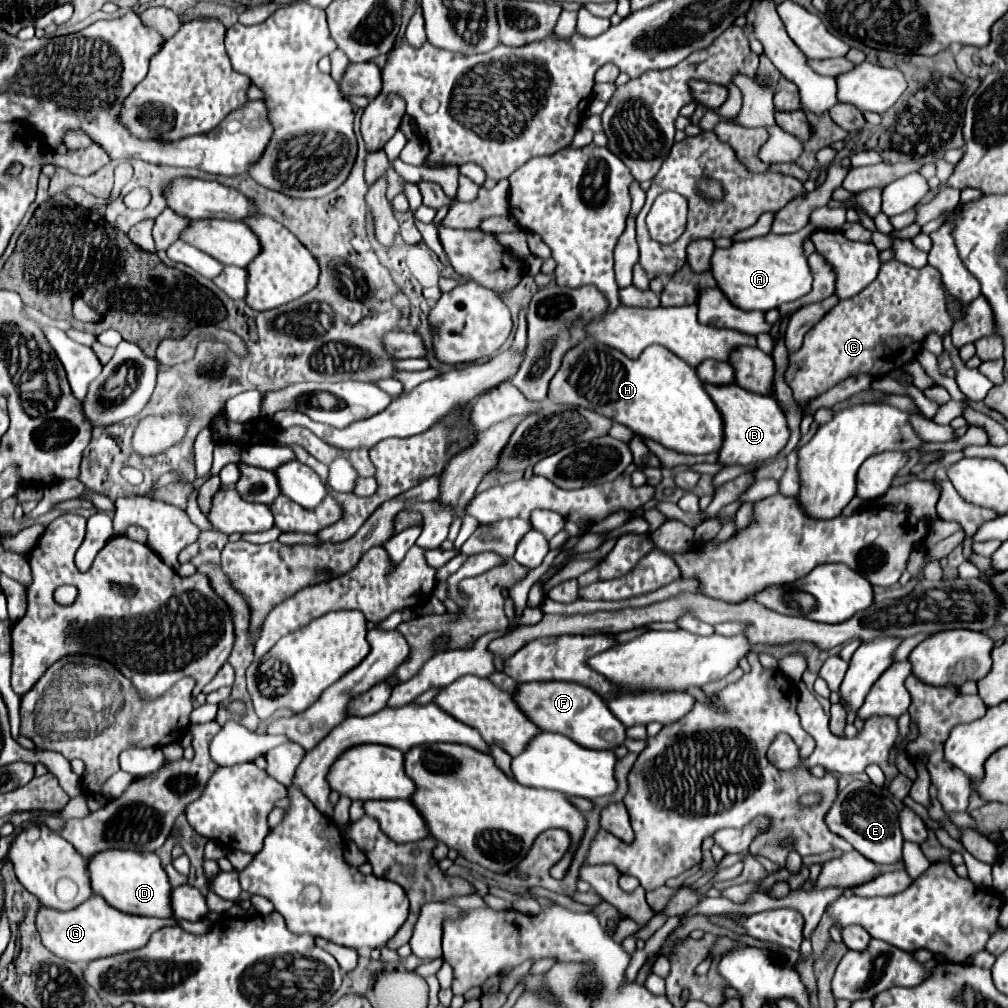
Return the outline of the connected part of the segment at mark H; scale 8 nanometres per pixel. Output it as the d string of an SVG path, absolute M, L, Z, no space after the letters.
M588 338L572 348L550 382L548 398L560 404L576 404L600 412L642 438L656 440L680 454L720 452L724 442L724 420L714 406L696 368L678 360L662 346L650 346L638 360Z

